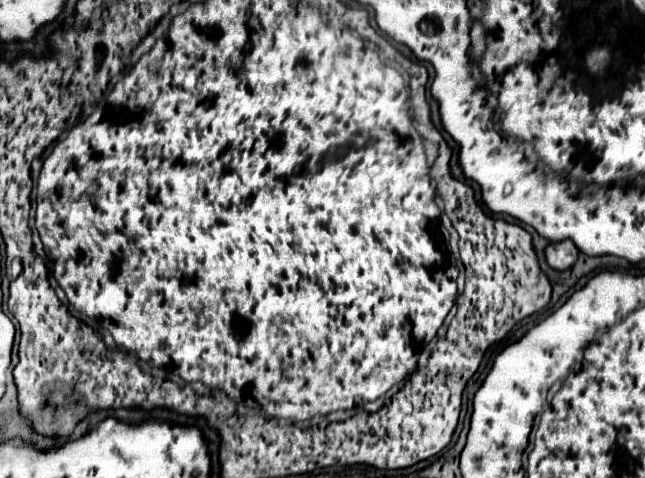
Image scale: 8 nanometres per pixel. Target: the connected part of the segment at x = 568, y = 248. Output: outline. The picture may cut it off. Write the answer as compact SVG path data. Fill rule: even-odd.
M561 240L557 244L549 244L547 250L545 250L545 256L547 256L547 262L549 262L551 268L567 270L577 260L579 250L571 240Z

